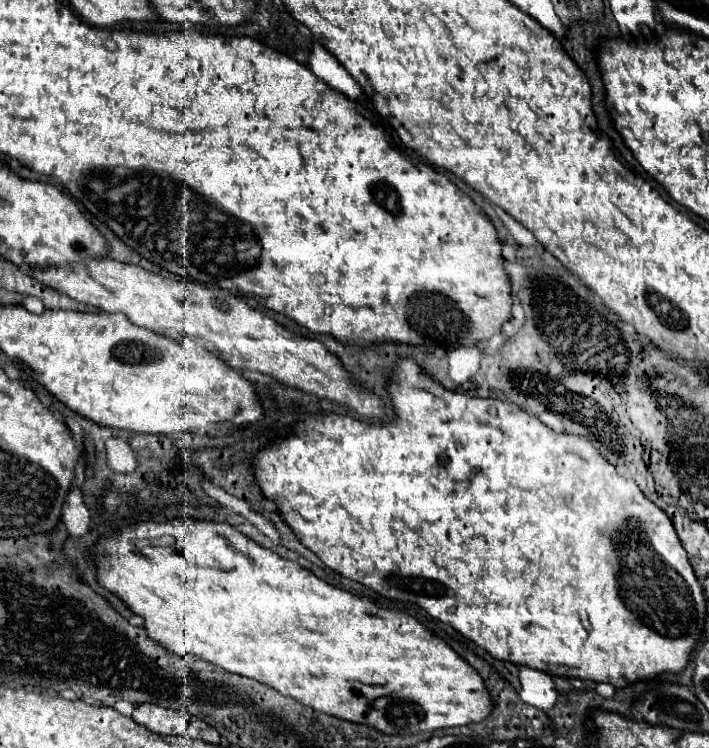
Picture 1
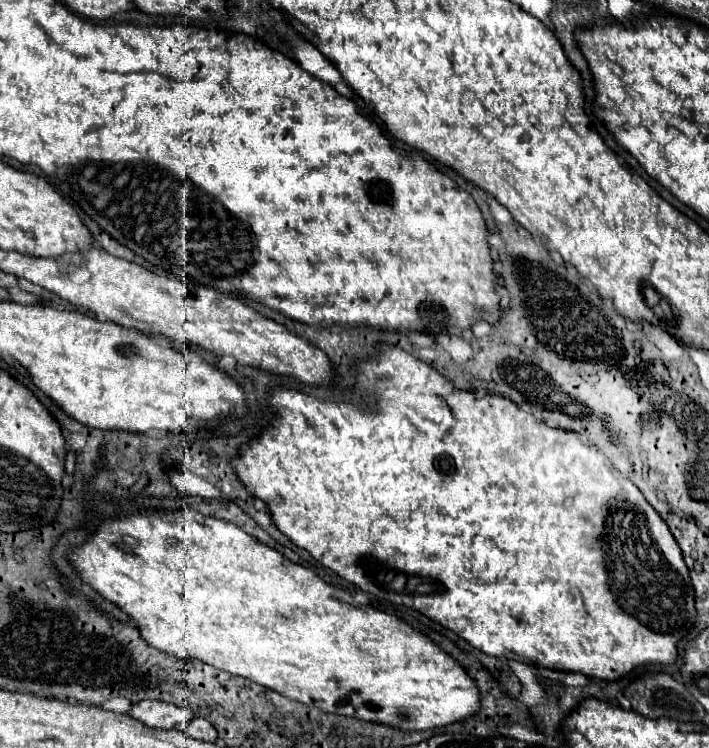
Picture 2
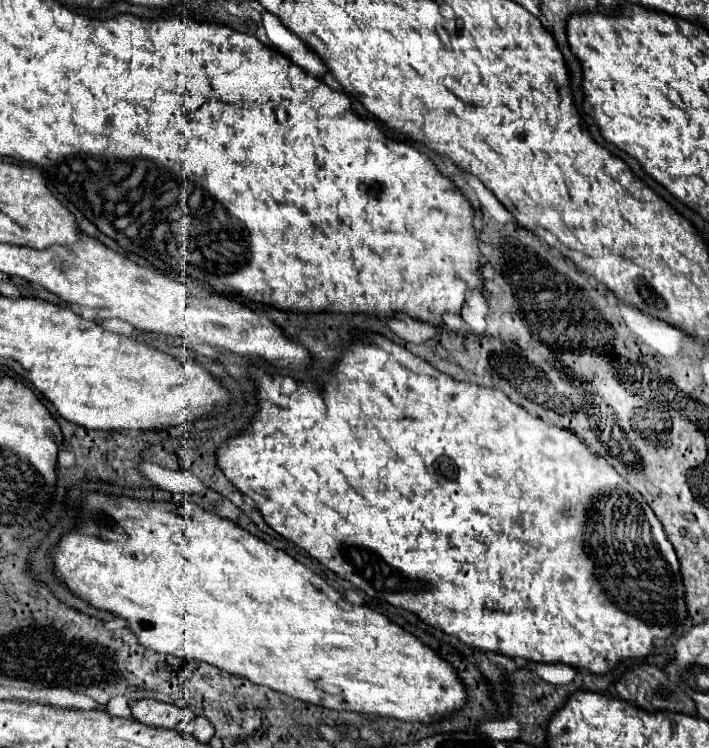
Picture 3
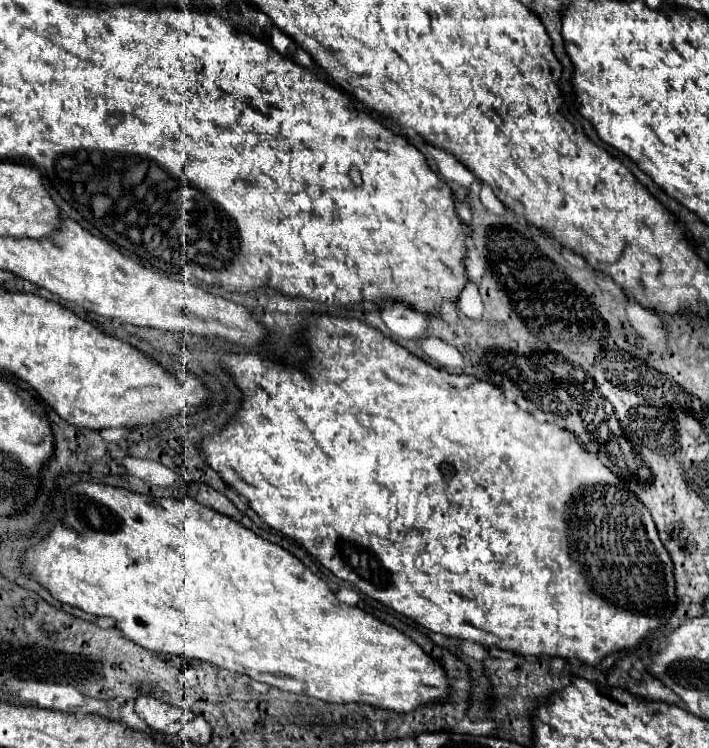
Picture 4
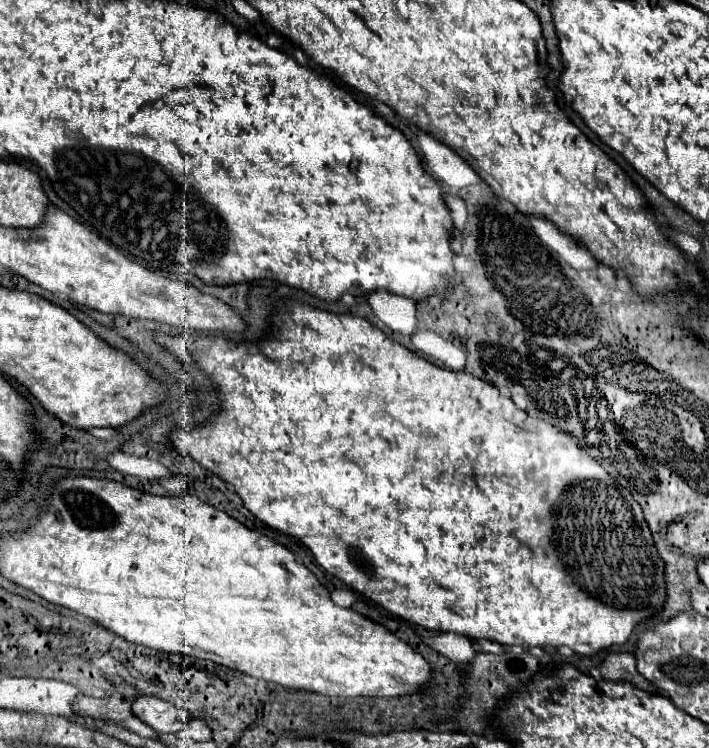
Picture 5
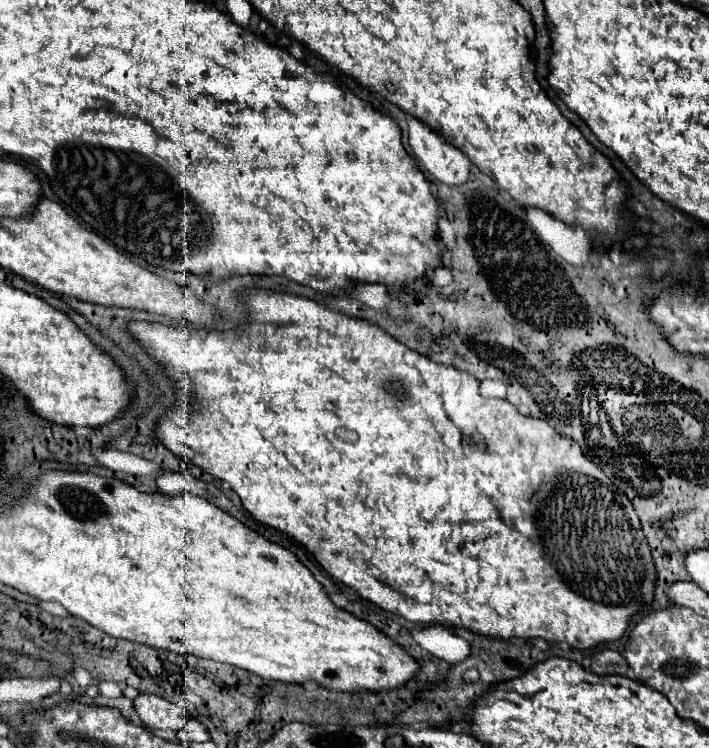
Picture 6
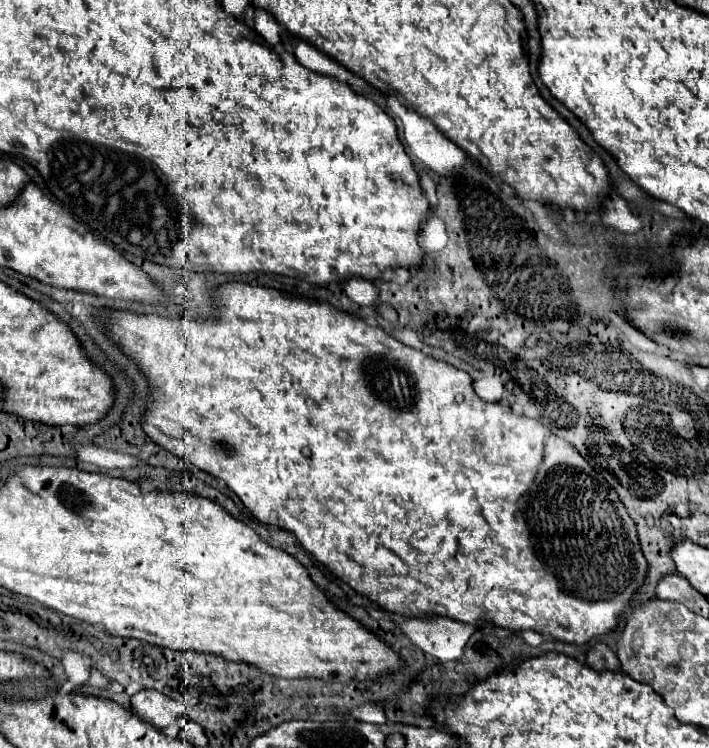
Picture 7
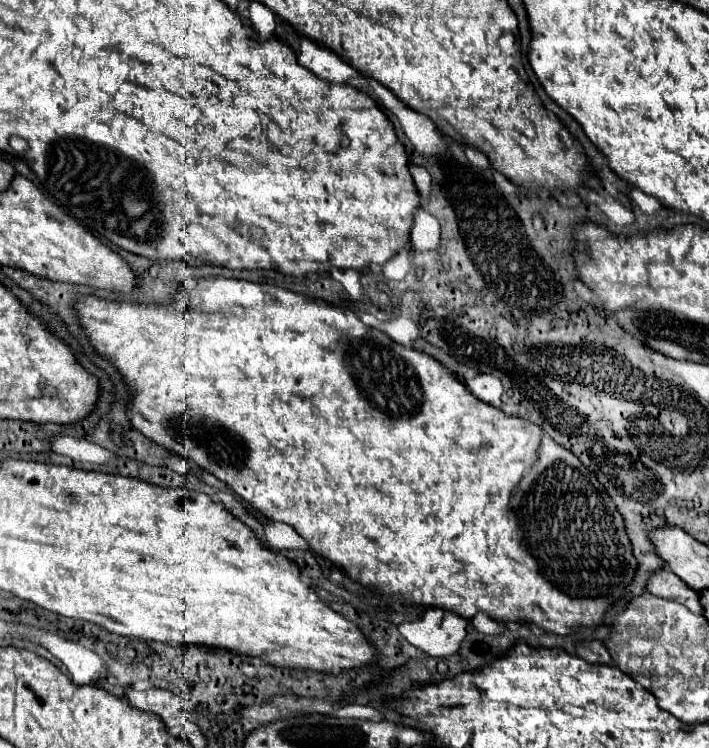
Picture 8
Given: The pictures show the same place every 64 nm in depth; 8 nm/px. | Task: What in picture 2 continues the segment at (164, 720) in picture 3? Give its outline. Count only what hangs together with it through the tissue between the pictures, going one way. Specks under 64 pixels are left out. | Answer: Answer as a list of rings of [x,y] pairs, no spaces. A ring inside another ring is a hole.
[[[142,700],[134,704],[130,716],[158,730],[186,730],[192,720],[192,712],[188,708],[178,708],[158,700]]]

